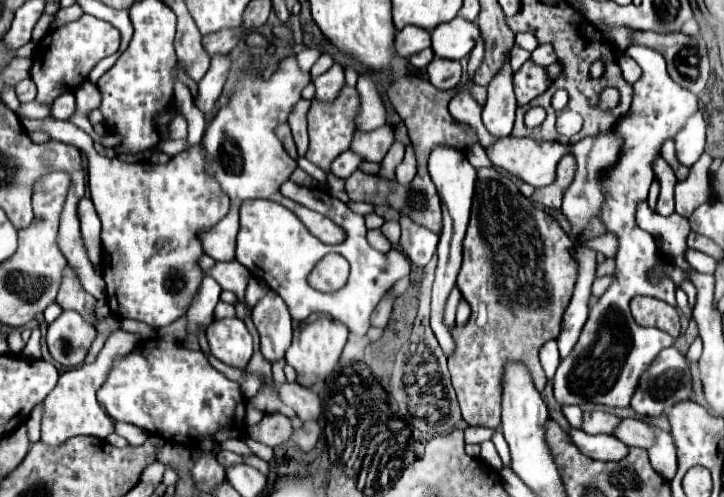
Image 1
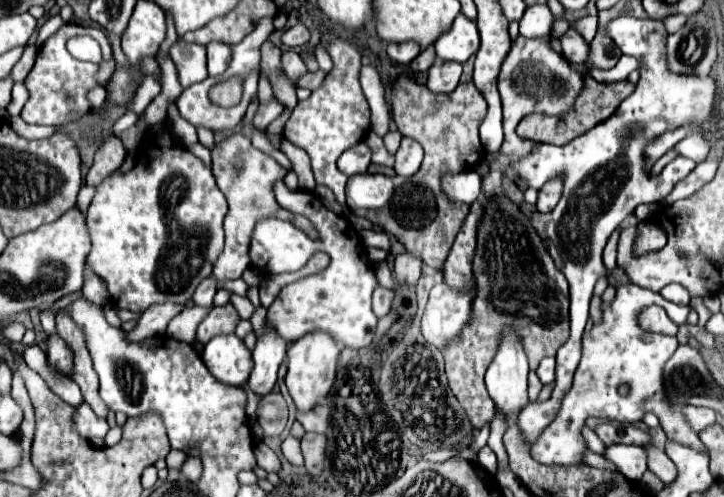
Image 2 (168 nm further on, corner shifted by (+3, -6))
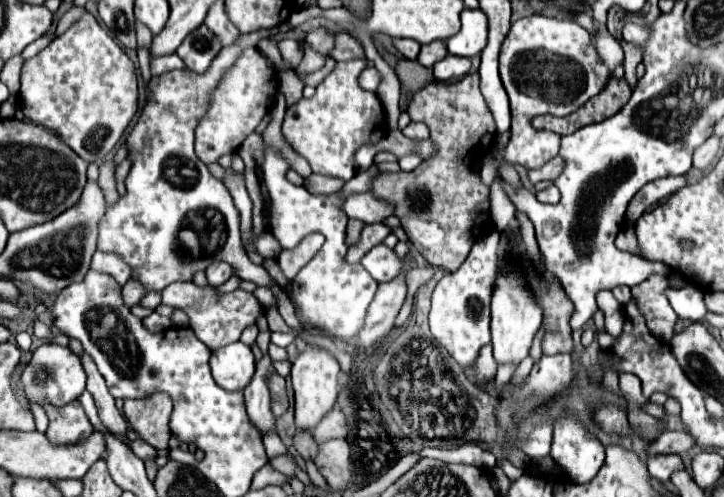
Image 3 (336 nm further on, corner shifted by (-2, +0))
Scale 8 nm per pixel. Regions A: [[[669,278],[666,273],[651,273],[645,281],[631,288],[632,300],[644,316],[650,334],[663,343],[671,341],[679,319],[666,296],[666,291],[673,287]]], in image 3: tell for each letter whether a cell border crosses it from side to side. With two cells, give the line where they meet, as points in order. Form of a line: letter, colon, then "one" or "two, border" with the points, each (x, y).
A: one

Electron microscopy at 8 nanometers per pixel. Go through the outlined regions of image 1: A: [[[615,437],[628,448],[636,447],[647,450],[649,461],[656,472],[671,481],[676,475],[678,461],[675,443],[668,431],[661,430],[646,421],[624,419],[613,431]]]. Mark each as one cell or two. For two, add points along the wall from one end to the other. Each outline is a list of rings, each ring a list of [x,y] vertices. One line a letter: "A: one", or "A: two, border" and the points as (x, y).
A: two, border (652, 425), (654, 441), (646, 449)

